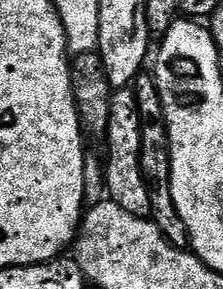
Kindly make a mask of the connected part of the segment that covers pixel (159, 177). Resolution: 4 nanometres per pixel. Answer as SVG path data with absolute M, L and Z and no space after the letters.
M142 73L133 80L131 90L139 101L139 113L141 114L141 132L143 133L143 145L141 146L141 172L147 181L147 189L151 193L151 216L159 230L165 234L173 246L181 251L189 251L189 234L187 225L183 225L183 217L179 217L179 209L175 209L175 201L171 197L171 153L169 152L169 135L165 124L163 105L159 97L157 83L152 74Z

